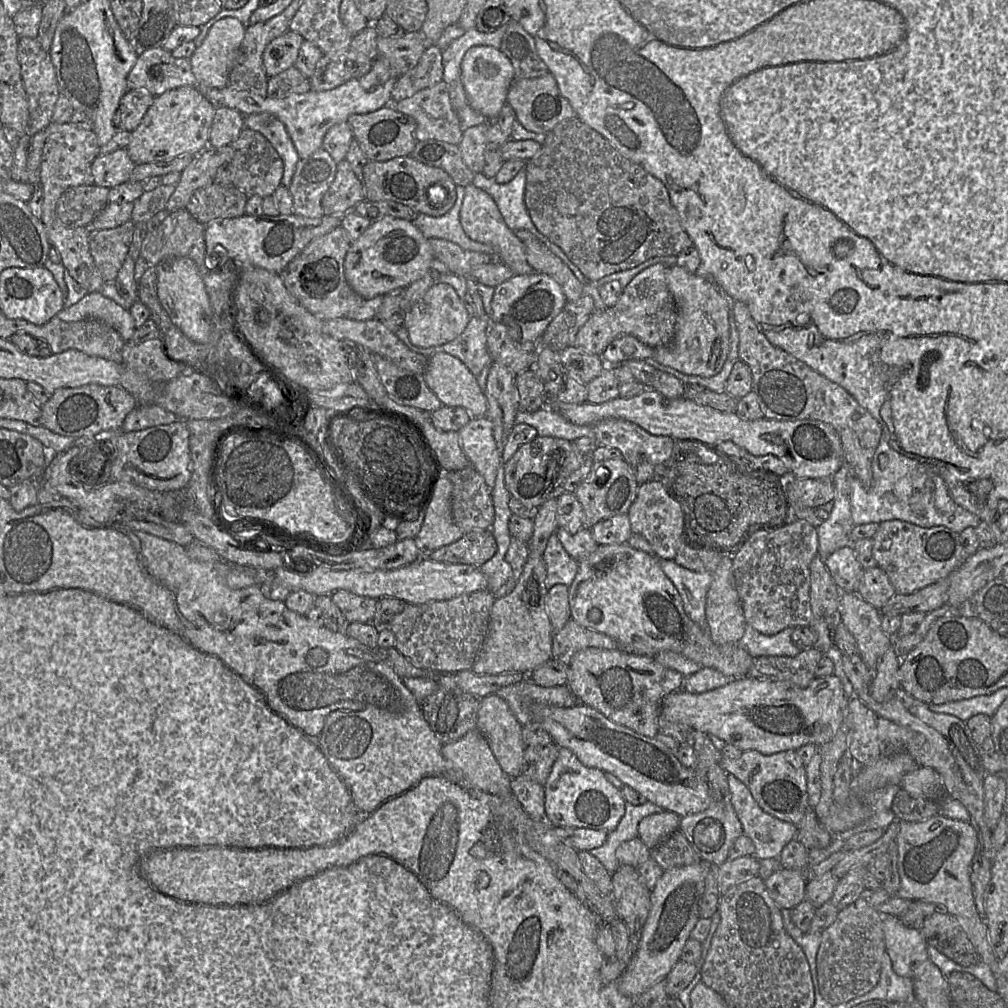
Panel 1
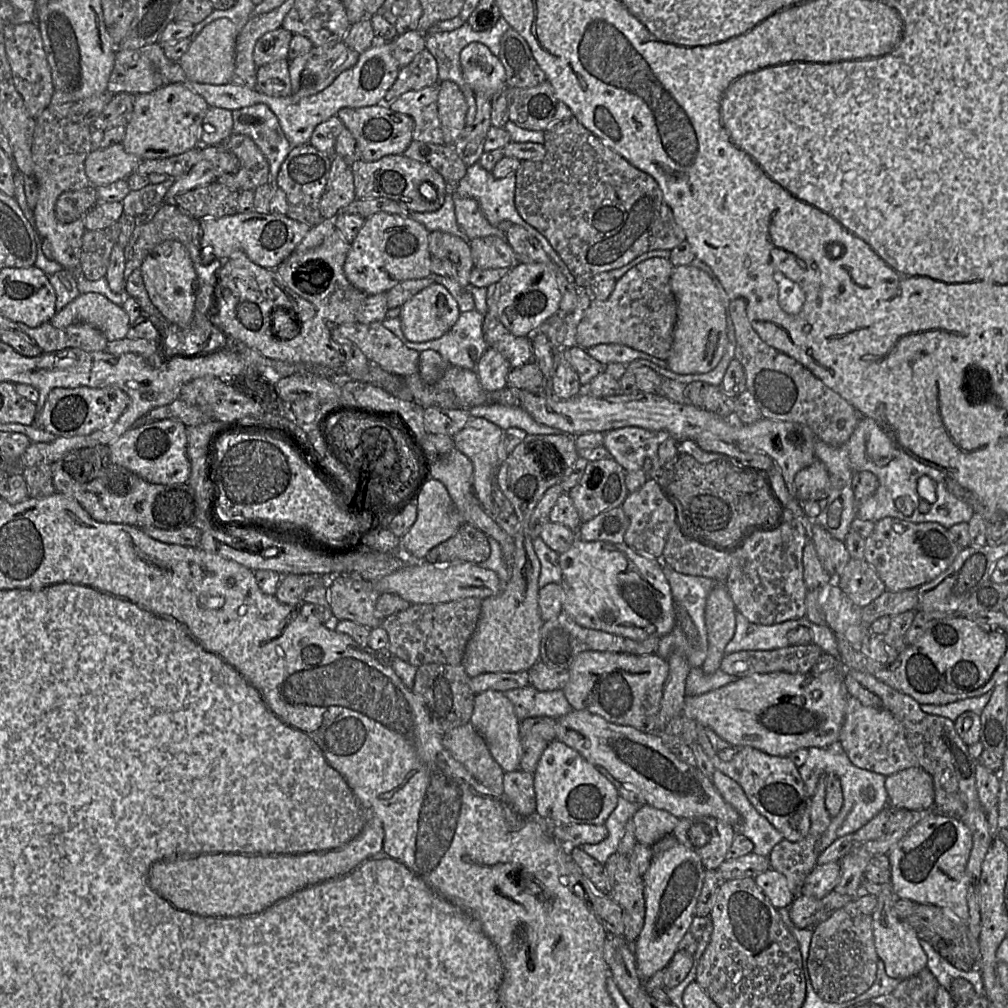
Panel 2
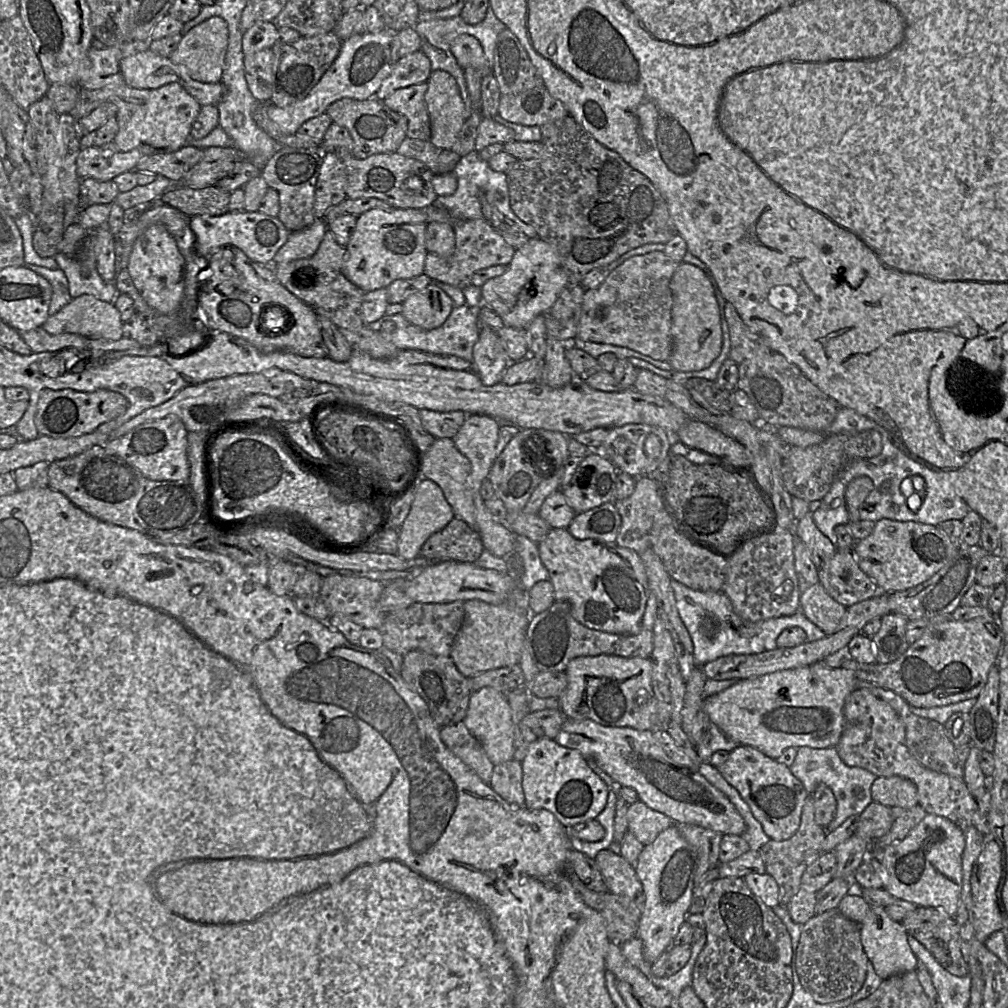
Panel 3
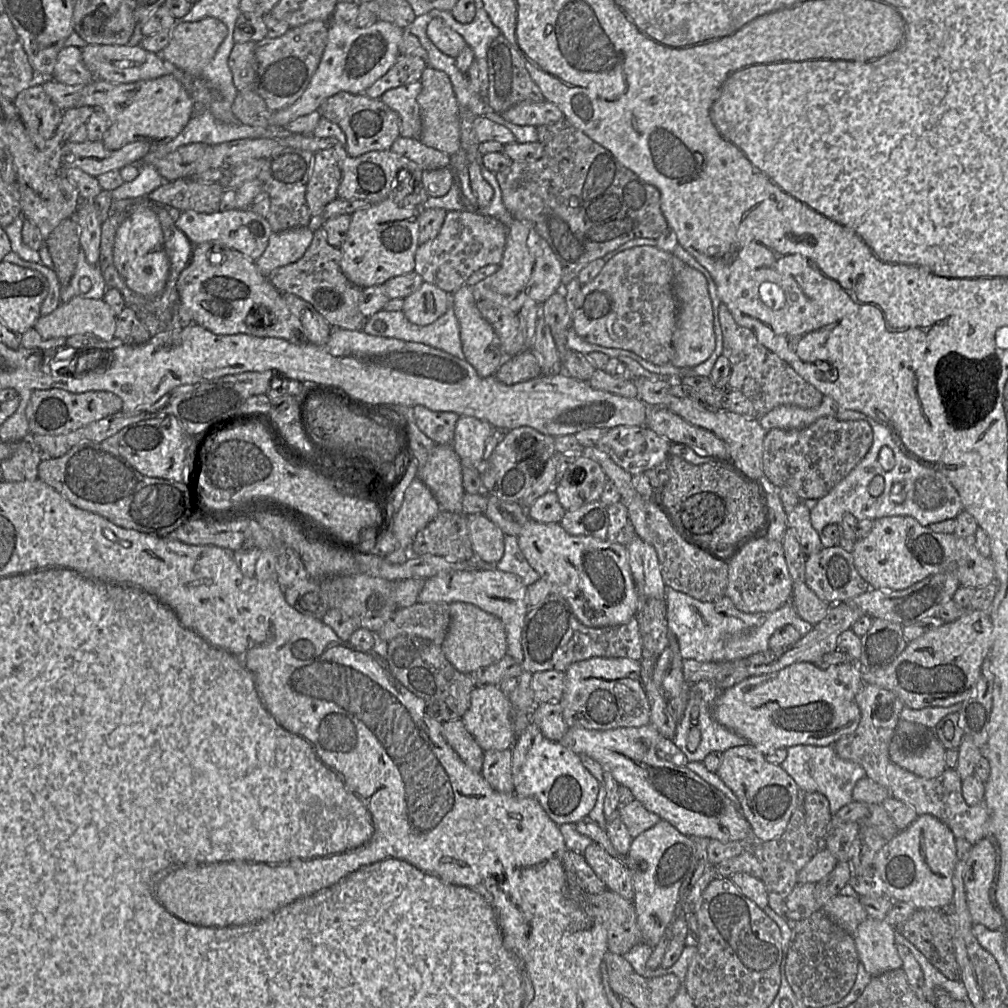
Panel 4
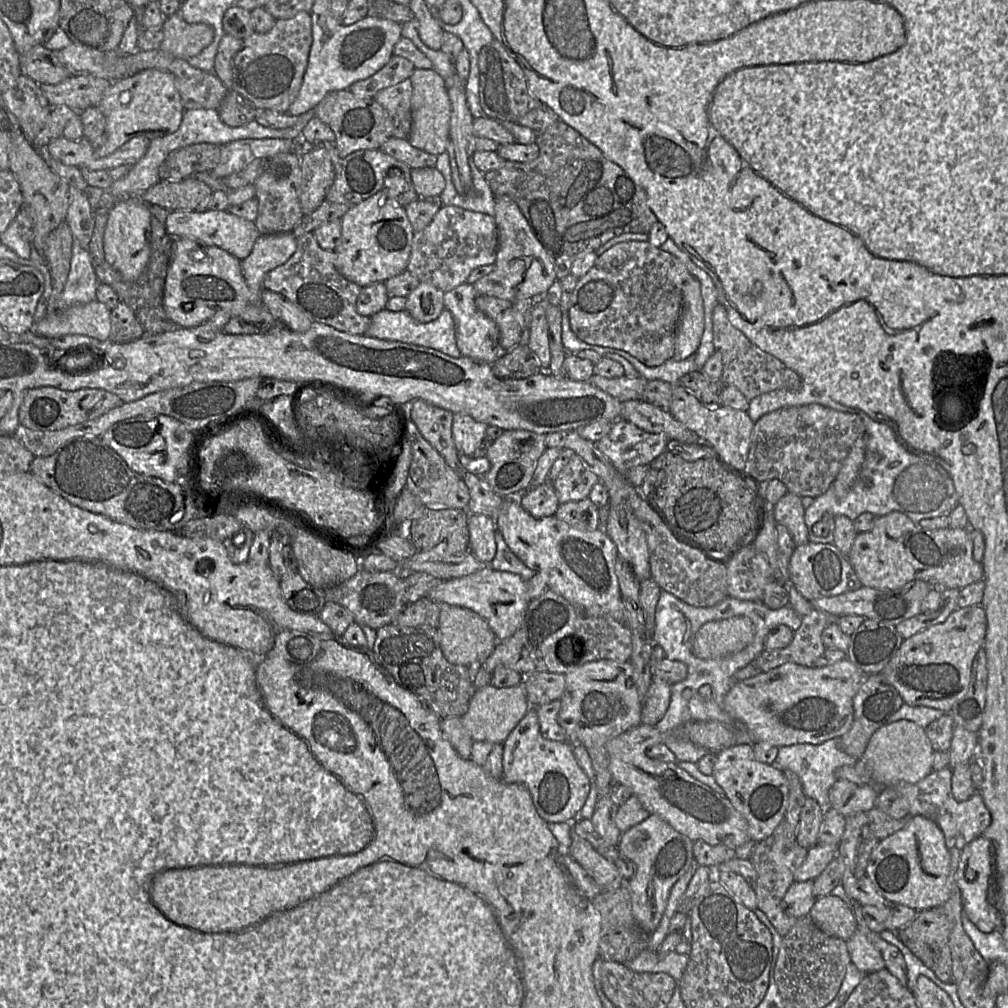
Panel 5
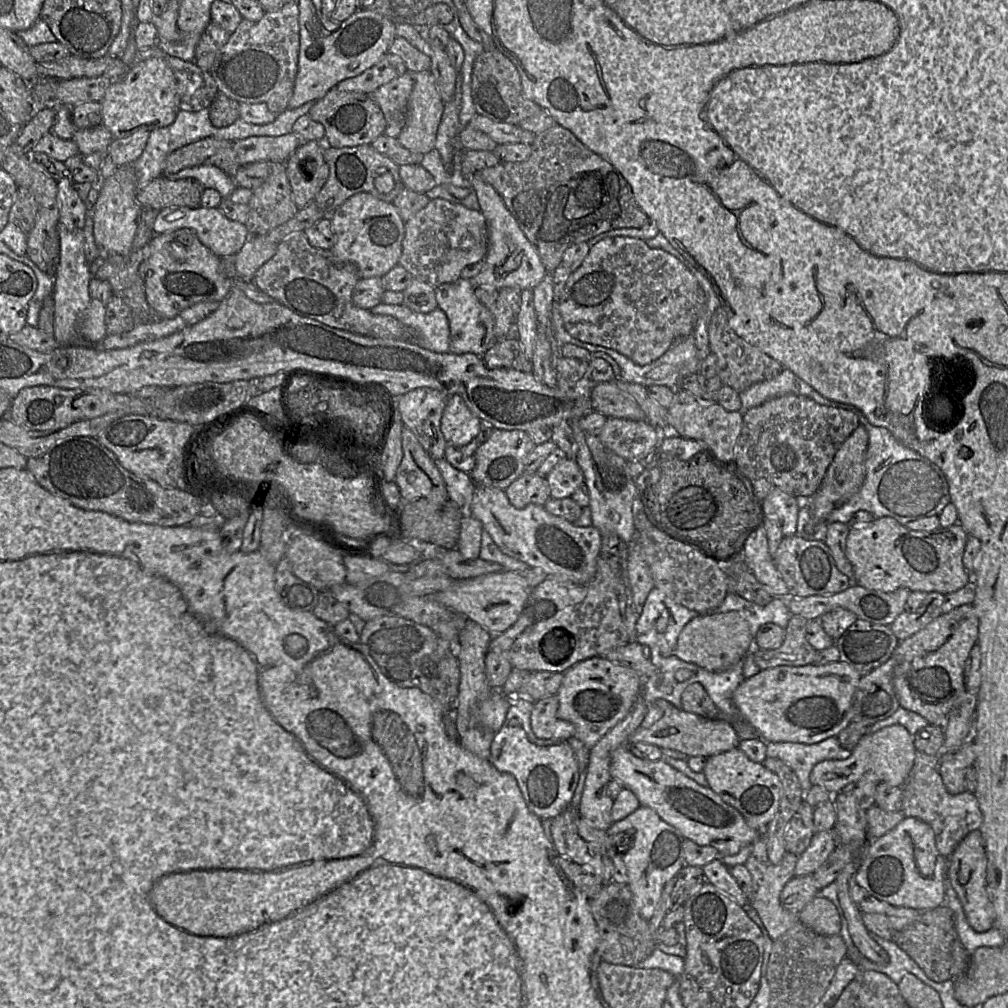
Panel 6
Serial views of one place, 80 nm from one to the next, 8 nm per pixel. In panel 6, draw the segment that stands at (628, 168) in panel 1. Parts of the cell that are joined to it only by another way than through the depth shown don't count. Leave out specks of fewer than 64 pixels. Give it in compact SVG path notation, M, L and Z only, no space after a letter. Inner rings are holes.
M555 123L535 135L531 148L531 155L525 161L500 161L495 166L475 173L501 196L527 239L536 248L547 273L552 273L562 264L563 254L571 245L588 243L615 229L641 228L648 221L648 216L637 204L632 188L622 174L611 163L583 145L570 130Z

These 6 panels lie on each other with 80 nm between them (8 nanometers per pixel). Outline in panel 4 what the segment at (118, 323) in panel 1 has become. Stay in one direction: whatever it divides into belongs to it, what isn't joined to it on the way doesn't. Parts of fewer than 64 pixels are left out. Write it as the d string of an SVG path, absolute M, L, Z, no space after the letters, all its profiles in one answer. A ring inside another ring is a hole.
M75 297L46 316L41 316L35 323L35 329L45 339L90 335L104 341L115 338L116 315L103 299L85 299Z

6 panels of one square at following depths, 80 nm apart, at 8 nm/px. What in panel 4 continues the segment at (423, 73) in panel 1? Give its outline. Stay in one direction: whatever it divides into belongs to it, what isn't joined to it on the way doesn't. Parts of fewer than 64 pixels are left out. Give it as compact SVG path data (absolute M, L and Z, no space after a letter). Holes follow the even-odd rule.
M399 55L393 66L366 89L364 95L380 99L388 90L420 81L426 62L417 56Z

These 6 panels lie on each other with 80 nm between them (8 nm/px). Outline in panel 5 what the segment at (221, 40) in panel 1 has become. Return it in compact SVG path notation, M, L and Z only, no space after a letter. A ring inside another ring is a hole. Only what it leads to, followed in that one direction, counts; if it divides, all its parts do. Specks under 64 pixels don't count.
M178 13L167 16L161 30L164 37L159 49L182 59L198 55L215 37L209 24L188 23Z

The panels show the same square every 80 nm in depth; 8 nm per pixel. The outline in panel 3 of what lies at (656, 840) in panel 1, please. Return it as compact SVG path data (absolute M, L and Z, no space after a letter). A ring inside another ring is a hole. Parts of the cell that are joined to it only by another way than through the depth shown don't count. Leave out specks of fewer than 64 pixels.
M638 800L627 807L628 830L644 845L652 843L656 837L674 822L667 815L649 808Z

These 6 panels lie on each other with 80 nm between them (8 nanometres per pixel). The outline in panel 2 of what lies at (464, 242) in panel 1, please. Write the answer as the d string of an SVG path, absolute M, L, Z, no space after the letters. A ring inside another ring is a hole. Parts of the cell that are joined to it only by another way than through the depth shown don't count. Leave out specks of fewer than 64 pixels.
M454 193L445 196L445 200L438 210L434 212L412 213L410 217L424 225L429 232L441 231L458 236L467 243L470 241L457 224Z

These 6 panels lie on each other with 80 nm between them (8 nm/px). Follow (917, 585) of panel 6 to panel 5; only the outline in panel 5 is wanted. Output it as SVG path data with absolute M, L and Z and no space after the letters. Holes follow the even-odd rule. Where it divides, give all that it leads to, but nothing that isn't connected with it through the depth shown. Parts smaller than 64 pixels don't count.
M899 512L875 517L868 530L857 533L848 553L848 559L862 585L878 590L897 590L914 580L933 584L935 589L962 589L984 578L981 562L977 562L973 558L973 540L970 528L927 530Z

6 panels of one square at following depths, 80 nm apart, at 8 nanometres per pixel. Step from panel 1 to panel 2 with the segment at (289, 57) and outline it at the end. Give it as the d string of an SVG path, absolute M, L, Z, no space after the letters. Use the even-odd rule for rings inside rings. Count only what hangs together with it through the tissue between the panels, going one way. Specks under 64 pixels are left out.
M280 27L267 32L255 44L254 61L257 65L263 66L278 60L288 59L290 41L293 33Z

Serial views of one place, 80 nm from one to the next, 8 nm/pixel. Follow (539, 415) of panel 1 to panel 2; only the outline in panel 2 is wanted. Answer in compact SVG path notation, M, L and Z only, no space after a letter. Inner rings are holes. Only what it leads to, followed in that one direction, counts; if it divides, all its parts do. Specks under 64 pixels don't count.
M501 404L481 405L469 411L471 416L485 418L499 426L503 431L511 427L516 427L524 430L527 434L563 434L557 428L536 422L519 406L505 406Z

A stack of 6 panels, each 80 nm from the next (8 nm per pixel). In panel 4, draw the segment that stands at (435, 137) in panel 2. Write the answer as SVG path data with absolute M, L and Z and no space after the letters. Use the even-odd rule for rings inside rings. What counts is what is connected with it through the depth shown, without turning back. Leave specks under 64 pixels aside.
M417 81L408 85L386 91L380 100L389 108L396 111L401 119L400 136L419 139L422 131L422 120L417 96L422 84Z

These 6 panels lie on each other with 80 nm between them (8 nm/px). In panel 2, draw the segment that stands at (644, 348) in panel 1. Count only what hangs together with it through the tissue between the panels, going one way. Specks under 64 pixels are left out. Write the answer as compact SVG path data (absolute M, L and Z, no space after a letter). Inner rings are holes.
M599 344L585 350L591 357L596 359L603 366L609 363L630 365L639 359L643 359L648 360L662 368L668 368L666 360L657 360L650 357L649 354L621 344Z

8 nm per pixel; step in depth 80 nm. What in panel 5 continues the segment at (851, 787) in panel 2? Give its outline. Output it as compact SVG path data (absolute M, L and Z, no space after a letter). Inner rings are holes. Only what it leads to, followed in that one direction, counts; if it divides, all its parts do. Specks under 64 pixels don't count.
M840 738L830 739L821 744L795 744L778 747L774 765L782 771L790 770L800 779L806 797L816 800L822 807L829 807L829 790L838 780L836 770L842 766L855 764L857 759L844 752Z

